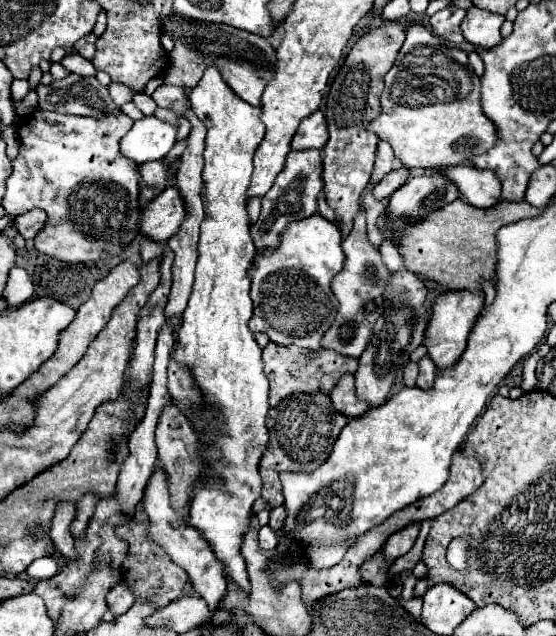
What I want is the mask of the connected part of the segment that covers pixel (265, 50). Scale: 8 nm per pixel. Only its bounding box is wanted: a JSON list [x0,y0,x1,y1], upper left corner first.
[161,16,275,106]

